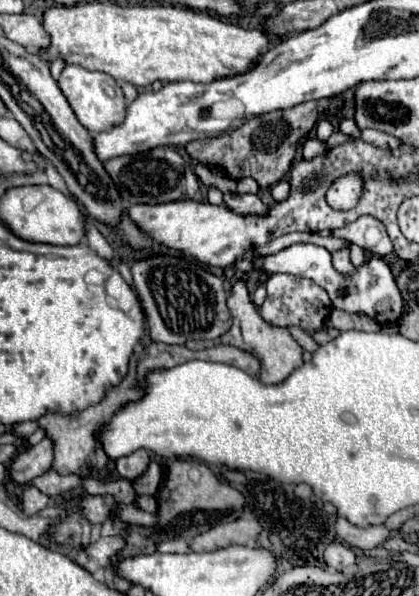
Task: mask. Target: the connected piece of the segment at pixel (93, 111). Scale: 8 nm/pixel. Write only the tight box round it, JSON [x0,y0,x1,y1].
[57,65,127,135]

